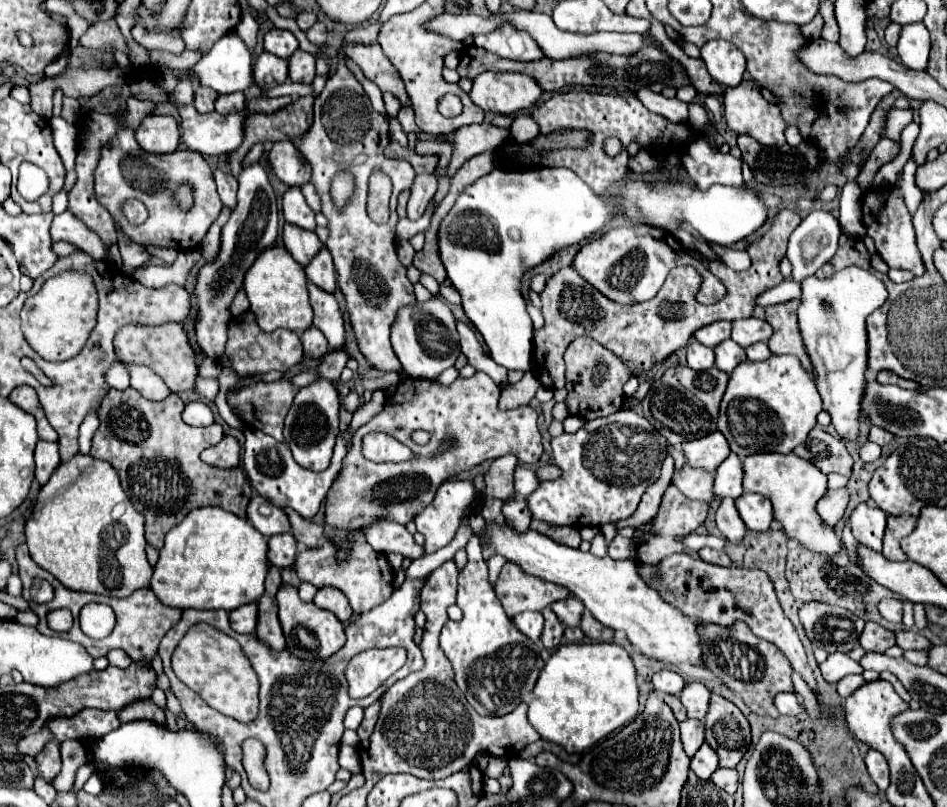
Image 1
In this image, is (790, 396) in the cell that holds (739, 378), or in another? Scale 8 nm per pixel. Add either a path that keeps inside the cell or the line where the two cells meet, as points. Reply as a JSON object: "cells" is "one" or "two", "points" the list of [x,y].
{"cells":"one","points":[[764,396]]}

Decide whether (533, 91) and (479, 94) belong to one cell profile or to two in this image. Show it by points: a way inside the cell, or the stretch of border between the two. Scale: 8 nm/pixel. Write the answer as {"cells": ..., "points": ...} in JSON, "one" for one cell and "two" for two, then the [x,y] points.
{"cells":"one","points":[[506,91]]}

